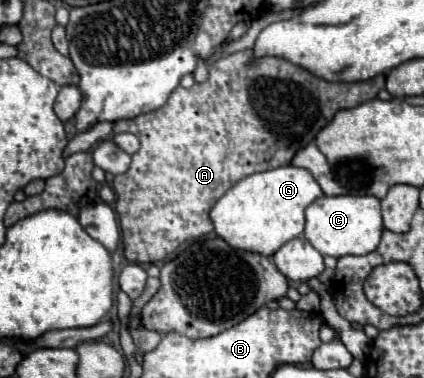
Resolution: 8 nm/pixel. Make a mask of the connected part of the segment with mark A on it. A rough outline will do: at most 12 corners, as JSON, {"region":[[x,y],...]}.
{"region":[[234,52],[114,122],[124,256],[212,232],[236,182],[288,164],[384,76],[338,84]]}

